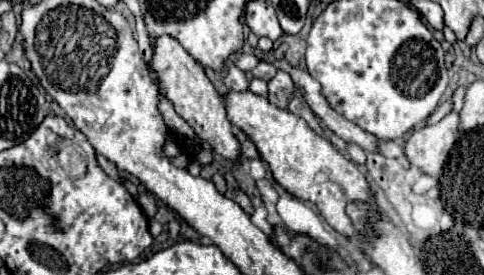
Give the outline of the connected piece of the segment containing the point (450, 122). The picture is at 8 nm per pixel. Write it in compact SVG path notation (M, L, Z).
M451 111L435 125L417 127L405 143L405 155L427 175L439 177L451 147L459 137L459 113Z

